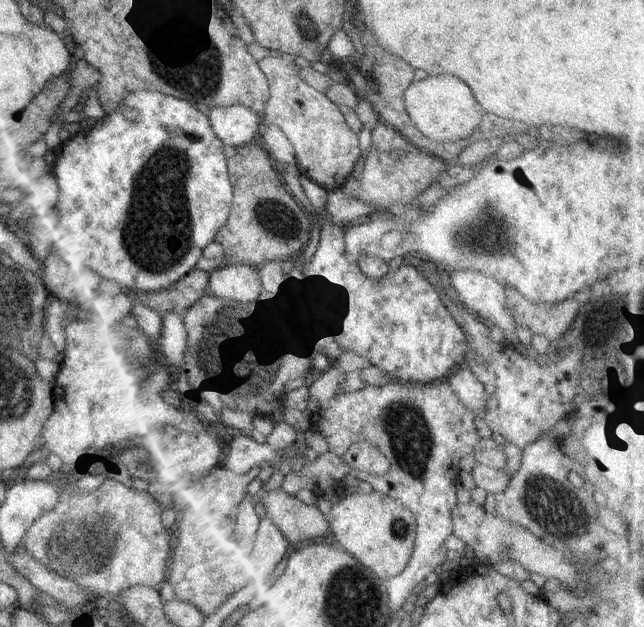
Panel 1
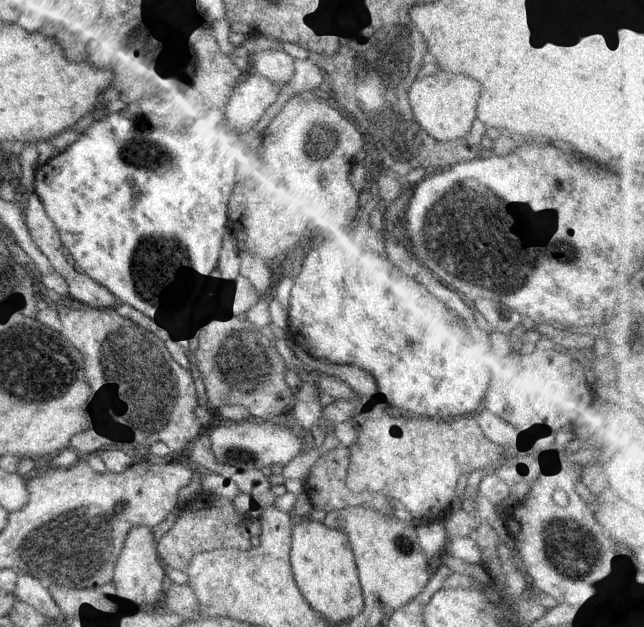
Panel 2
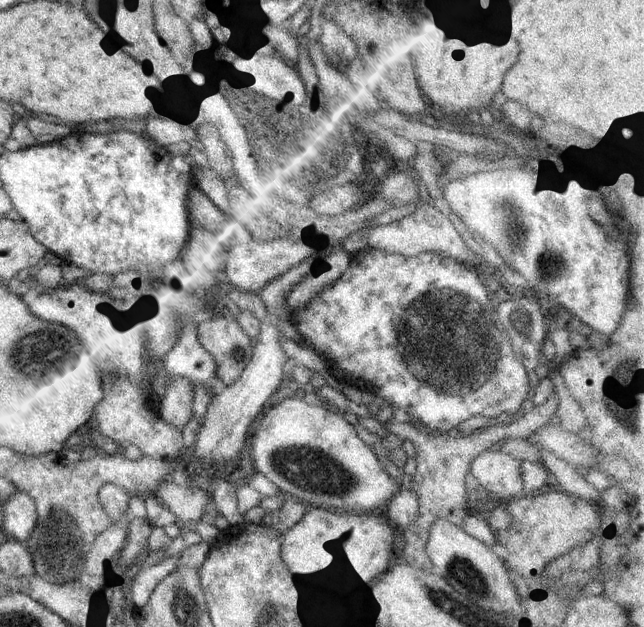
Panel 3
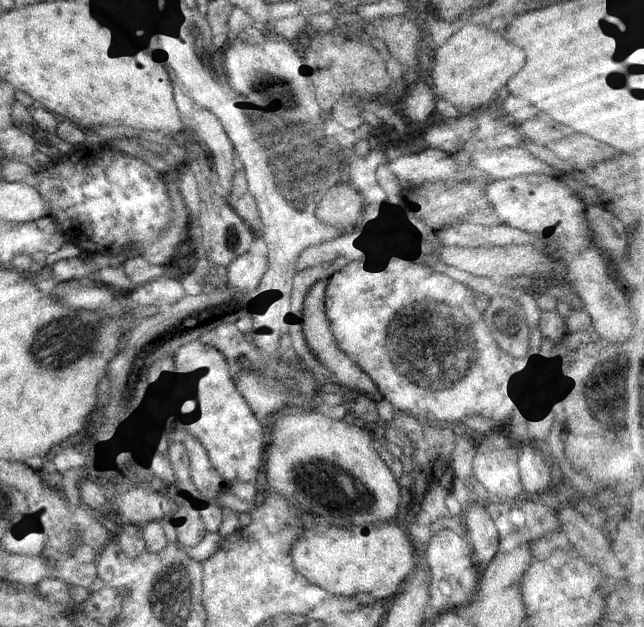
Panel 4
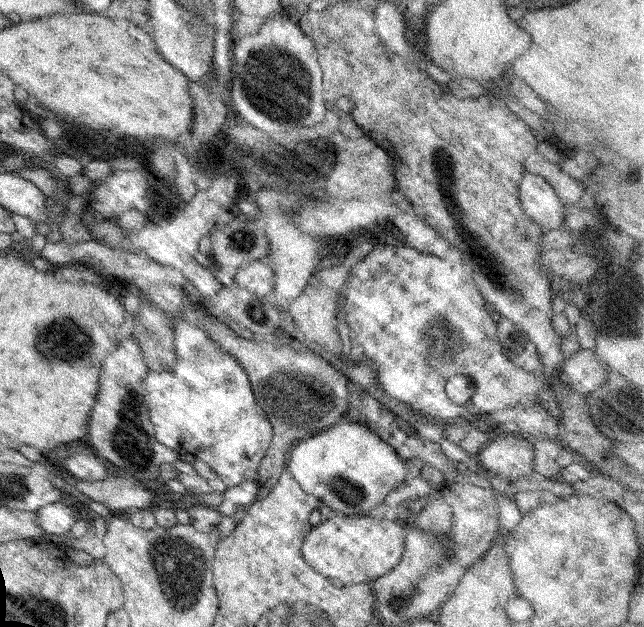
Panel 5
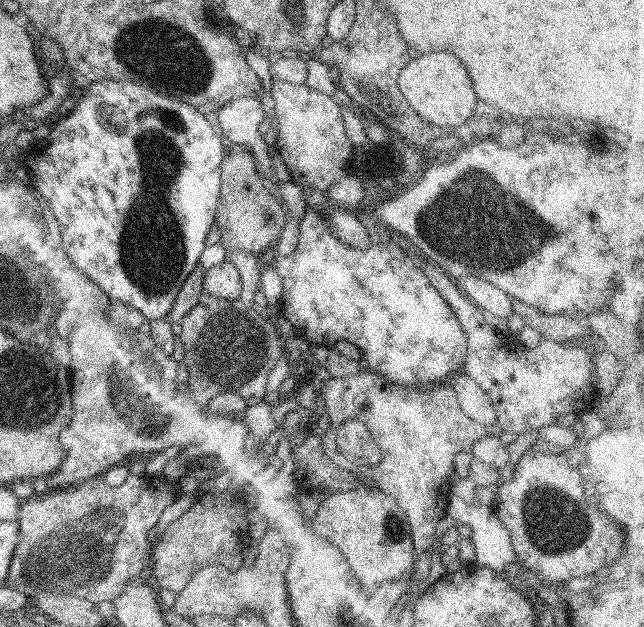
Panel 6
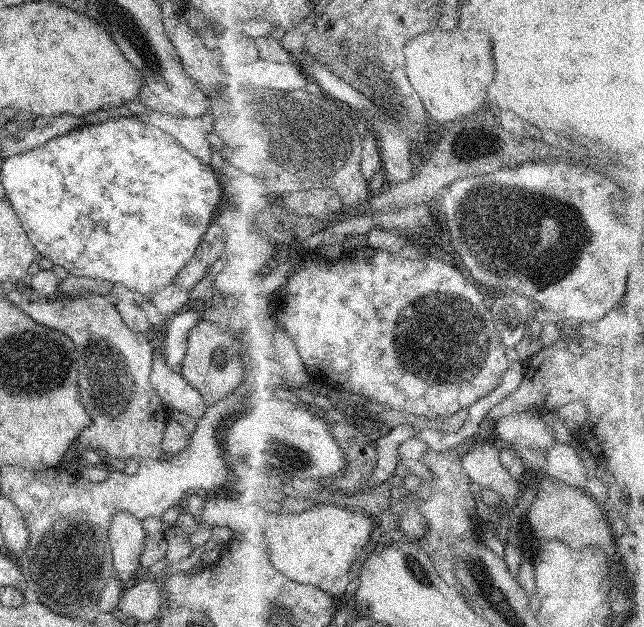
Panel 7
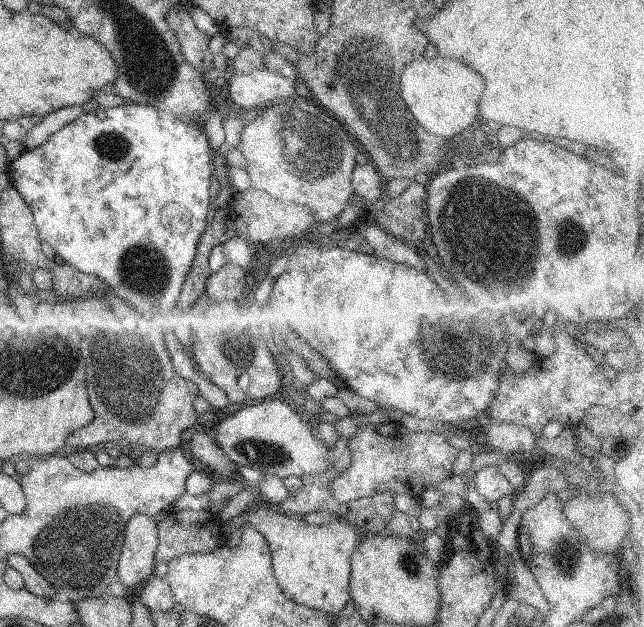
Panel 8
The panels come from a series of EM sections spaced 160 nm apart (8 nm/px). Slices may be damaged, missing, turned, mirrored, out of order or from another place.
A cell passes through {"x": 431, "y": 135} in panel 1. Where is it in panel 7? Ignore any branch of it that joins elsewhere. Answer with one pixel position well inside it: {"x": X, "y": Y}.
{"x": 450, "y": 73}

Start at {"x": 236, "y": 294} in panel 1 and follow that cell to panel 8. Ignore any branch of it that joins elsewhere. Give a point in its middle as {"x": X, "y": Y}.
{"x": 229, "y": 283}

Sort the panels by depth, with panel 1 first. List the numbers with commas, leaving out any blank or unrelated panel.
1, 6, 2, 8, 7, 3, 4, 5

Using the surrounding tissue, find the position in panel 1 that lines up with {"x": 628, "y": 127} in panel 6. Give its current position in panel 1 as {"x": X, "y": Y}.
{"x": 628, "y": 130}

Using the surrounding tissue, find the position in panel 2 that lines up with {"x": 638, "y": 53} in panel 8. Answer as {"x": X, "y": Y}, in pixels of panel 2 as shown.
{"x": 633, "y": 48}

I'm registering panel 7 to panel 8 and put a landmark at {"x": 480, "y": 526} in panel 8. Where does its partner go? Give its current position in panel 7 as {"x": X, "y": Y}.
{"x": 473, "y": 515}

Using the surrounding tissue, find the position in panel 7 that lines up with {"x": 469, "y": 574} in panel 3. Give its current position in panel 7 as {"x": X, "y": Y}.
{"x": 465, "y": 567}

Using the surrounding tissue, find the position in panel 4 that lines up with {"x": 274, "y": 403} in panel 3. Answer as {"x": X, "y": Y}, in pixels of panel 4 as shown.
{"x": 269, "y": 404}

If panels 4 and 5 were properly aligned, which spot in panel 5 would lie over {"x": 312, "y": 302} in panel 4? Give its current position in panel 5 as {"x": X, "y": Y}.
{"x": 324, "y": 301}

